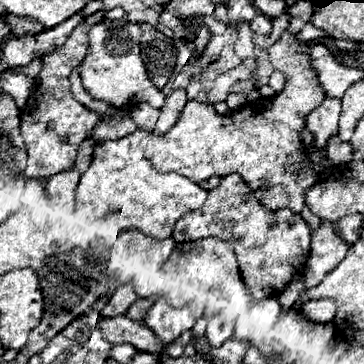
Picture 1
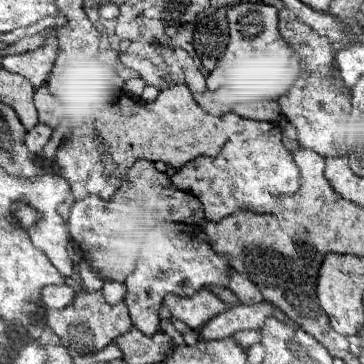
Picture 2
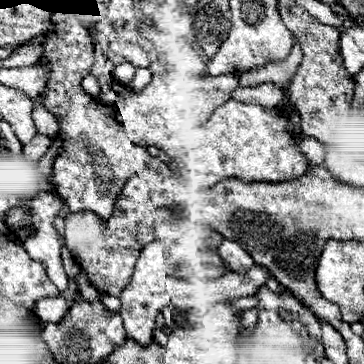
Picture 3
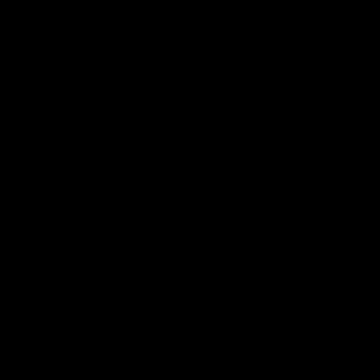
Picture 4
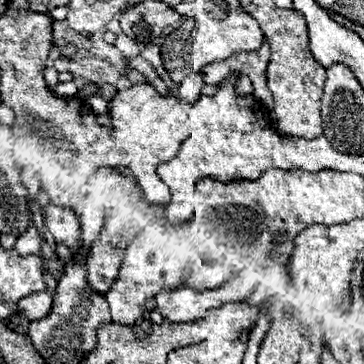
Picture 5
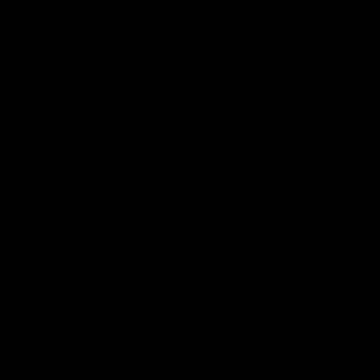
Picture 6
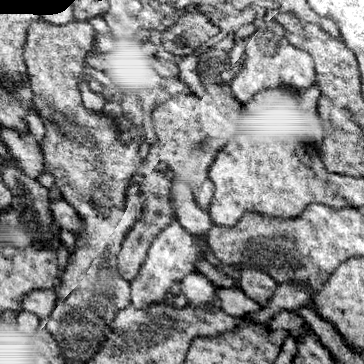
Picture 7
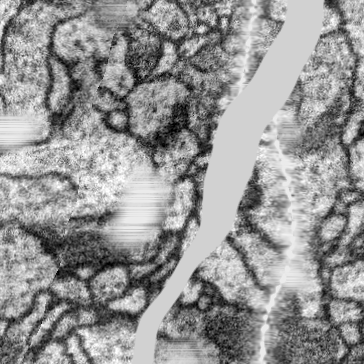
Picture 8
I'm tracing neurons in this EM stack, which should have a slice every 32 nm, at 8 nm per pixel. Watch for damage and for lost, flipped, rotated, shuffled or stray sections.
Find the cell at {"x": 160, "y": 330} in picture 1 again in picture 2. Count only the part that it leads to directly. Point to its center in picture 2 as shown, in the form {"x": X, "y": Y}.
{"x": 204, "y": 305}

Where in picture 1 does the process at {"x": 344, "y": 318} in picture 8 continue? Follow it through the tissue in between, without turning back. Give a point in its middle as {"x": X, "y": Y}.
{"x": 320, "y": 310}

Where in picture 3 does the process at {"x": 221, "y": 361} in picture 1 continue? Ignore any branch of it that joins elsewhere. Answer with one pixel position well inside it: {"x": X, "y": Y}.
{"x": 135, "y": 363}

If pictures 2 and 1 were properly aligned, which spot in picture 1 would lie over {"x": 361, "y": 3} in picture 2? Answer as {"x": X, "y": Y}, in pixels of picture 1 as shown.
{"x": 7, "y": 25}

